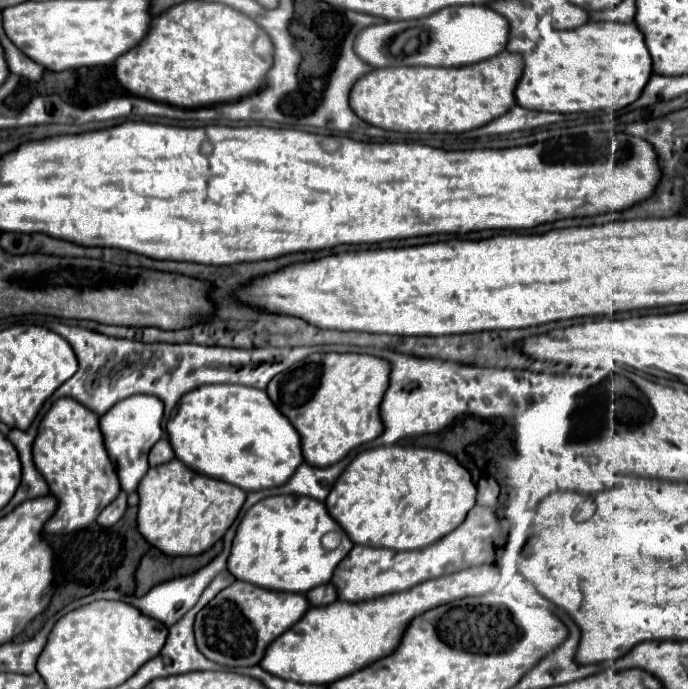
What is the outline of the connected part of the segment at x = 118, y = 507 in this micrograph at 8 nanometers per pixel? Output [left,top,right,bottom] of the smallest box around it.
[98,491,126,527]

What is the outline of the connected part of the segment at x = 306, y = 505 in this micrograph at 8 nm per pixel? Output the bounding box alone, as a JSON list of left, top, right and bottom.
[228,495,354,593]

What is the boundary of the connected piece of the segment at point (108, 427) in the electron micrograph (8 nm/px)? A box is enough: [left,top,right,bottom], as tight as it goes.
[100,395,164,493]

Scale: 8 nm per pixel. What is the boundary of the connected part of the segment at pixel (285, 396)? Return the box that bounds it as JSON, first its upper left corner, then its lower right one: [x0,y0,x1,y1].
[266,353,390,467]

